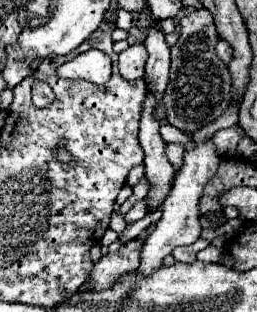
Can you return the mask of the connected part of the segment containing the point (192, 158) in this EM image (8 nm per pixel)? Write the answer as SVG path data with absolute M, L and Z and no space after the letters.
M210 140L204 142L202 146L196 146L194 150L184 152L184 164L176 172L170 196L162 204L162 218L156 222L156 230L146 238L146 242L142 246L140 266L136 268L138 276L154 274L162 266L162 260L176 246L192 244L200 238L200 232L202 232L202 226L200 226L200 220L198 220L198 216L200 216L200 198L202 198L202 190L204 190L206 182L210 182L210 178L216 174L218 162L220 162L220 158L218 158L218 154L214 150L214 144Z

